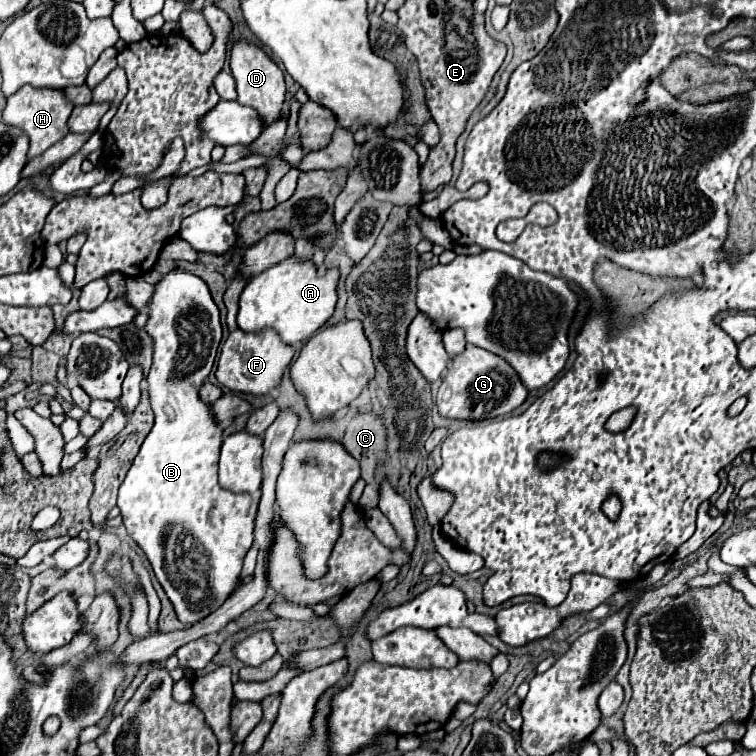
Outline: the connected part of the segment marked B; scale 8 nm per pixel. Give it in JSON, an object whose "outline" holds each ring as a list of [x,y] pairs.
{"outline":[[[172,269],[170,273],[166,273],[156,285],[154,285],[154,293],[146,305],[146,311],[148,311],[148,321],[146,325],[142,327],[154,341],[154,363],[152,363],[152,369],[146,377],[148,381],[148,391],[150,391],[150,401],[152,401],[152,409],[154,409],[154,429],[150,431],[150,435],[146,437],[146,441],[142,443],[140,447],[140,453],[136,455],[124,483],[120,485],[120,491],[118,491],[118,507],[120,507],[120,513],[124,517],[124,527],[128,529],[128,535],[138,543],[138,547],[144,551],[144,555],[148,557],[154,573],[156,573],[156,579],[160,581],[160,585],[164,587],[168,599],[172,601],[174,605],[174,611],[178,615],[178,619],[182,623],[188,623],[188,625],[194,625],[198,619],[210,615],[214,609],[218,609],[228,597],[230,593],[236,589],[238,585],[238,577],[240,577],[240,571],[242,571],[242,561],[244,561],[244,555],[248,553],[254,537],[252,537],[252,531],[254,531],[254,517],[256,517],[256,509],[258,509],[258,503],[252,501],[250,495],[246,493],[232,493],[228,489],[222,489],[220,483],[218,483],[218,475],[216,475],[216,469],[218,469],[218,455],[220,455],[220,445],[222,445],[222,429],[216,427],[216,421],[210,413],[210,405],[202,403],[200,397],[198,397],[198,389],[202,387],[202,383],[206,381],[208,373],[212,371],[212,365],[214,365],[214,357],[216,357],[216,351],[218,351],[218,345],[220,345],[220,339],[222,339],[222,325],[220,325],[220,317],[218,317],[218,307],[210,295],[210,289],[208,285],[192,275],[190,271],[184,271],[184,269]]]}

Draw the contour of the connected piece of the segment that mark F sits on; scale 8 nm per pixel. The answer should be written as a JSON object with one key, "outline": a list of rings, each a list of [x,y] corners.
{"outline":[[[236,329],[228,335],[226,343],[222,345],[218,367],[216,367],[216,379],[220,385],[228,387],[230,391],[252,393],[256,397],[270,395],[280,385],[282,375],[292,361],[292,355],[294,355],[294,349],[290,345],[284,345],[272,329],[250,333],[246,337],[240,329]]]}

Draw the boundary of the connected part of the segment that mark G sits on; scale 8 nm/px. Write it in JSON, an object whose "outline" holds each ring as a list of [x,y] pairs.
{"outline":[[[472,343],[466,345],[464,353],[454,357],[440,389],[438,389],[438,411],[448,419],[496,419],[500,415],[512,413],[526,399],[528,391],[522,387],[514,369],[494,353],[480,349]]]}

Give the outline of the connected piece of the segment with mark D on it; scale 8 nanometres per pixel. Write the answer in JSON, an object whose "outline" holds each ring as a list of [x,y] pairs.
{"outline":[[[240,41],[232,47],[232,55],[230,55],[230,69],[232,75],[236,79],[236,91],[238,91],[238,103],[240,105],[248,105],[252,109],[258,111],[264,129],[270,127],[274,121],[280,119],[282,113],[282,105],[284,105],[284,97],[286,97],[286,83],[284,83],[284,75],[280,71],[280,67],[258,47]]]}

